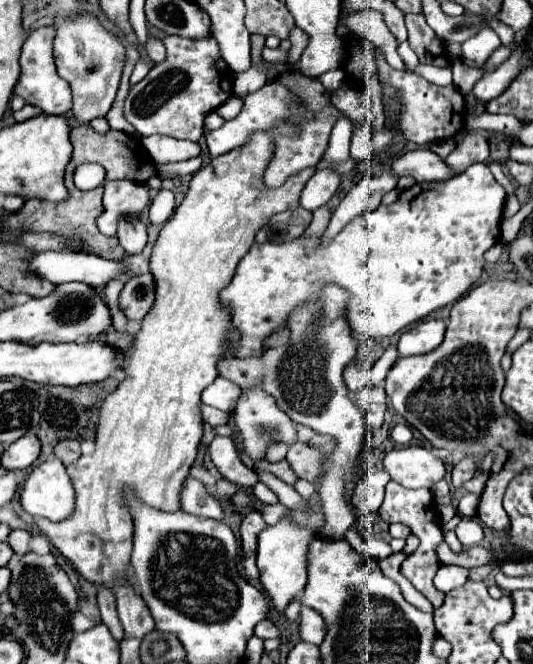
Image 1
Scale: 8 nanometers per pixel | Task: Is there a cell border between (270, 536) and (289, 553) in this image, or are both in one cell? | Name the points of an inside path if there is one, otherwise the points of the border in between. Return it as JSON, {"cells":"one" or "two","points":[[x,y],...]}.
{"cells":"one","points":[[282,545]]}

